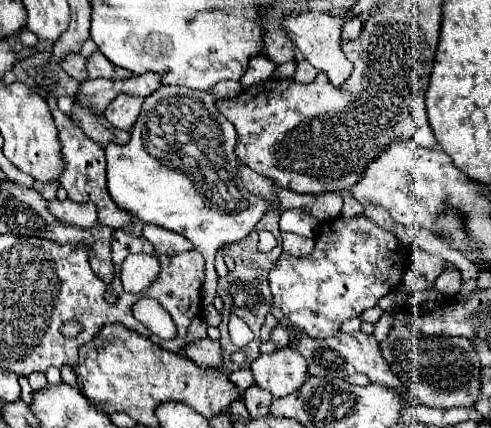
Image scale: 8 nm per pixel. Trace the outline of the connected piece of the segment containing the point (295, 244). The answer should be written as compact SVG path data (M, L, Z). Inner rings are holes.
M282 232L282 246L284 252L292 256L308 256L314 248L314 240L306 236L298 236L294 232Z

